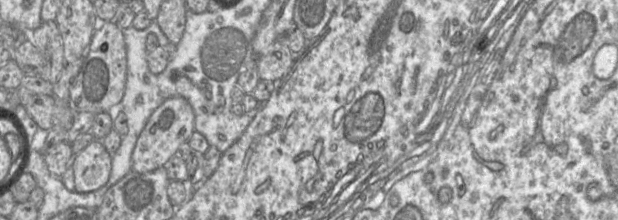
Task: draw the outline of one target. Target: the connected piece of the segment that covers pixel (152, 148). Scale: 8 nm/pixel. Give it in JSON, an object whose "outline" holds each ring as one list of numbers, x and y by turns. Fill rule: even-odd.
{"outline":[[183,97,165,100,151,114,137,139,132,153,131,171,147,173,163,167,175,156,179,146,188,142,194,131,194,111,189,102]]}

